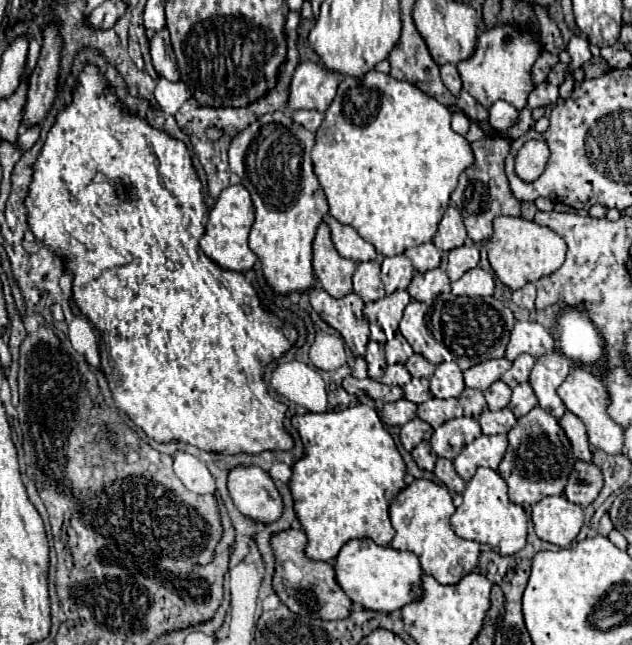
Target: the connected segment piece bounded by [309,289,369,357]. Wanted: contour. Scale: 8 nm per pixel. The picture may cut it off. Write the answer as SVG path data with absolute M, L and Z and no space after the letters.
M323 289L309 291L311 305L319 317L341 333L347 347L355 357L365 357L365 345L369 339L369 325L361 315L363 301L355 293L349 293L341 299L331 297Z

